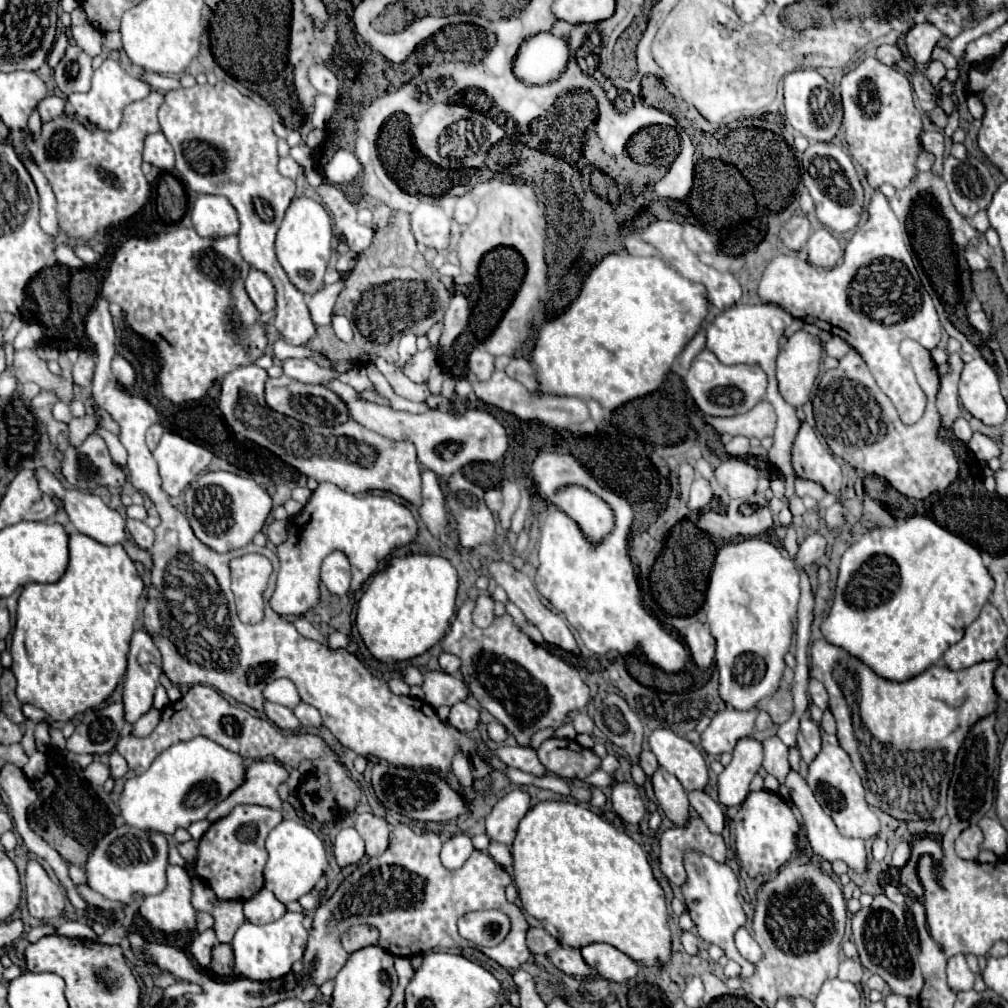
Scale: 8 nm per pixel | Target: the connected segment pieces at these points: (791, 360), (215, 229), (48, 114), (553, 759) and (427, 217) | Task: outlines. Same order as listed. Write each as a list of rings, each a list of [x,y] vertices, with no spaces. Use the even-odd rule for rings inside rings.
[[[798,330],[788,338],[778,354],[776,368],[780,394],[788,404],[798,408],[808,402],[812,384],[818,376],[820,356],[822,344],[818,336],[806,330]]]
[[[210,194],[198,196],[190,218],[196,232],[204,238],[224,238],[238,234],[240,230],[234,206],[230,206],[226,198],[214,198]]]
[[[48,96],[48,98],[44,98],[40,102],[40,106],[38,106],[38,114],[40,114],[40,118],[42,118],[44,124],[50,122],[50,120],[54,120],[54,118],[58,118],[58,116],[62,116],[64,114],[64,100],[60,96]]]
[[[548,738],[538,748],[540,762],[556,776],[568,780],[582,780],[600,766],[600,758],[574,740]]]
[[[420,204],[412,212],[412,232],[418,244],[444,250],[450,242],[452,220],[436,204]]]

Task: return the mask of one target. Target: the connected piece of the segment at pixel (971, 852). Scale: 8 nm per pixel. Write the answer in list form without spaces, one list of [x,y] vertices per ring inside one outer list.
[[[970,826],[956,840],[956,852],[964,860],[976,860],[980,844],[982,844],[982,830],[978,826]]]

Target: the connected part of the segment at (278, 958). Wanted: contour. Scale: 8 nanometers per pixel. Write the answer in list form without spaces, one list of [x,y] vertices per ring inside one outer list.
[[[286,912],[282,918],[276,922],[264,924],[264,926],[254,926],[250,922],[244,922],[234,940],[232,940],[232,950],[236,958],[236,970],[250,980],[258,982],[268,982],[286,976],[292,970],[292,964],[296,960],[302,960],[304,948],[306,948],[306,928],[302,926],[304,914],[298,912]]]

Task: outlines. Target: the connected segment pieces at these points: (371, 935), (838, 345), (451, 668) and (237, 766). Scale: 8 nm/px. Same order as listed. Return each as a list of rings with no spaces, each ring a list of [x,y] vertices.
[[[356,926],[350,928],[344,936],[342,936],[342,946],[352,954],[360,948],[366,946],[376,946],[378,944],[378,930],[372,926]]]
[[[834,336],[830,342],[826,342],[824,344],[824,350],[826,350],[826,354],[828,356],[832,356],[832,358],[842,358],[842,356],[846,356],[850,350],[852,350],[852,346],[848,344],[848,342],[844,342],[842,338],[838,338],[838,336]]]
[[[442,652],[440,658],[438,658],[438,662],[440,662],[440,668],[442,668],[446,674],[454,674],[454,672],[460,668],[460,658],[454,656],[454,654]]]
[[[198,736],[188,742],[178,742],[156,756],[152,766],[142,772],[140,776],[134,776],[126,782],[124,792],[120,796],[120,814],[130,826],[138,826],[140,830],[154,830],[162,834],[174,834],[176,828],[188,828],[192,822],[204,820],[208,812],[220,804],[224,798],[228,798],[238,786],[244,784],[246,764],[244,758],[236,752],[230,752],[222,748],[220,744]]]

